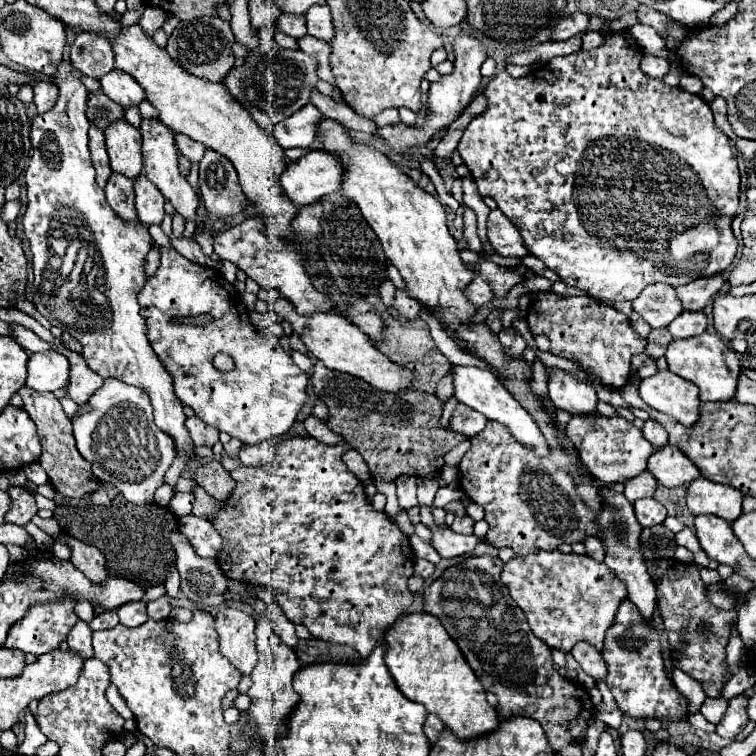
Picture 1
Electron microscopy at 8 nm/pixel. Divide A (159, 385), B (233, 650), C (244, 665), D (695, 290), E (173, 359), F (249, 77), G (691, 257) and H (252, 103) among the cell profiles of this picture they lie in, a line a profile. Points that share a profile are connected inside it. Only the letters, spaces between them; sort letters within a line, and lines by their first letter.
A
B C
D
E
F H
G

